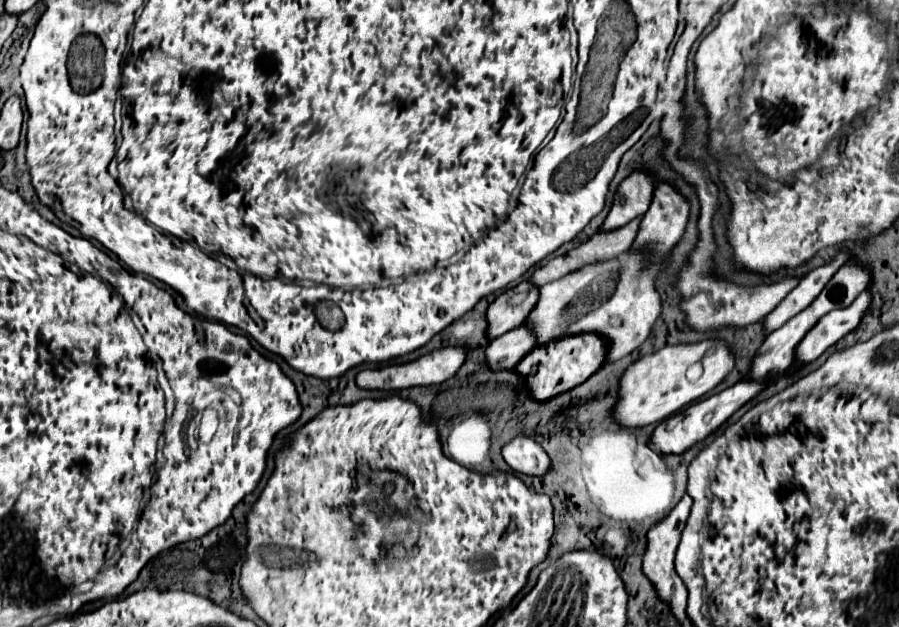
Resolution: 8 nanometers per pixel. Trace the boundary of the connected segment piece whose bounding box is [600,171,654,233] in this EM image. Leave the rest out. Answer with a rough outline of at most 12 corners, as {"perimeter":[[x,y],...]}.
{"perimeter":[[644,171],[624,179],[600,231],[642,217],[654,179]]}

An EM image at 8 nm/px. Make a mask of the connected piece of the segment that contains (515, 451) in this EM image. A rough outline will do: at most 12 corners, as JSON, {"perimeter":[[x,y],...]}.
{"perimeter":[[532,437],[502,449],[516,475],[544,475],[550,457]]}

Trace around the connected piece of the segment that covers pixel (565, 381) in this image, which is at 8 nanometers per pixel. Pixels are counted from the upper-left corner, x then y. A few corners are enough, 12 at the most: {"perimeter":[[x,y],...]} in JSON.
{"perimeter":[[602,337],[536,347],[516,371],[548,401],[584,383],[606,359]]}

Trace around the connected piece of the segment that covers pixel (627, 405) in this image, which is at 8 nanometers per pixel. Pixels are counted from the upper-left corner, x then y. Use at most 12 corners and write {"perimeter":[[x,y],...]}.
{"perimeter":[[724,341],[666,345],[634,361],[612,409],[660,423],[734,367]]}

